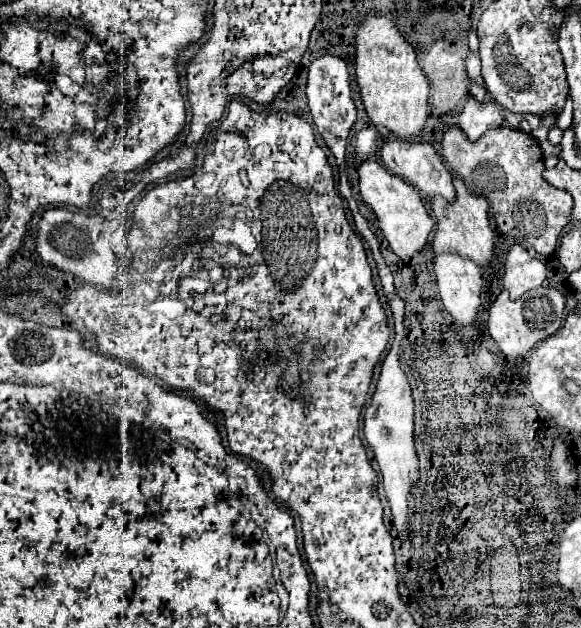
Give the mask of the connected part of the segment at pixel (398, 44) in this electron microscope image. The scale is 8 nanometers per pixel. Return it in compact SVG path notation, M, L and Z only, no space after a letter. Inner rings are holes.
M369 17L359 29L357 29L357 57L355 57L355 69L357 69L357 83L361 87L363 105L367 109L369 119L375 127L389 131L389 135L397 139L411 139L421 133L427 121L427 97L429 97L429 81L425 79L413 47L401 37L397 27L385 19L385 17Z

